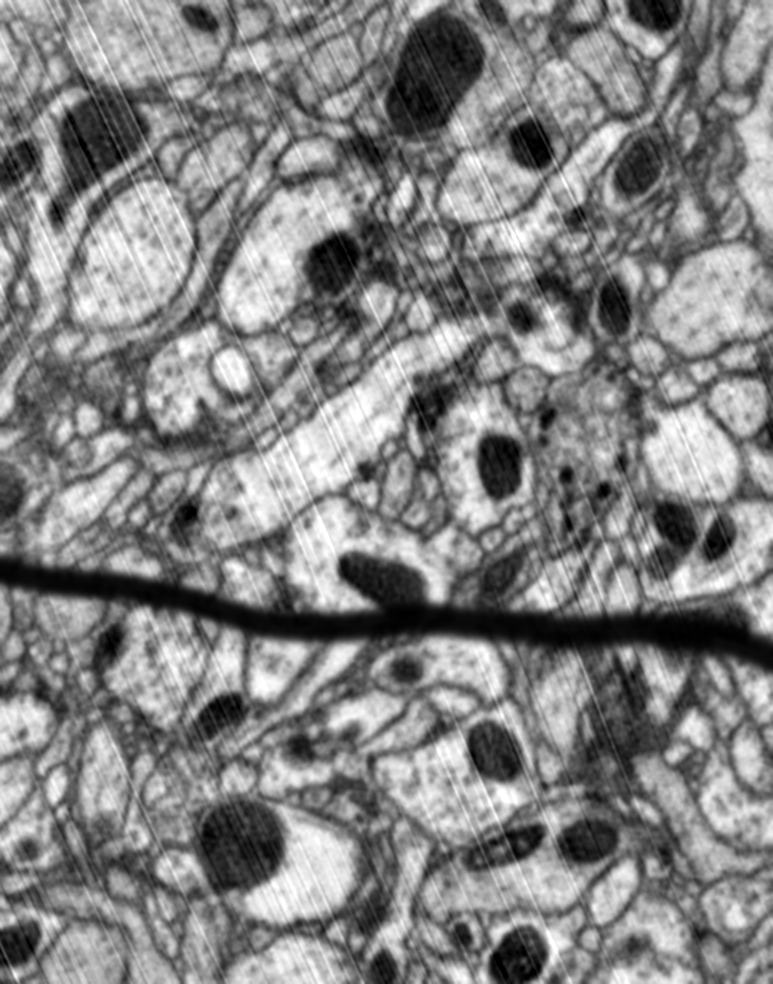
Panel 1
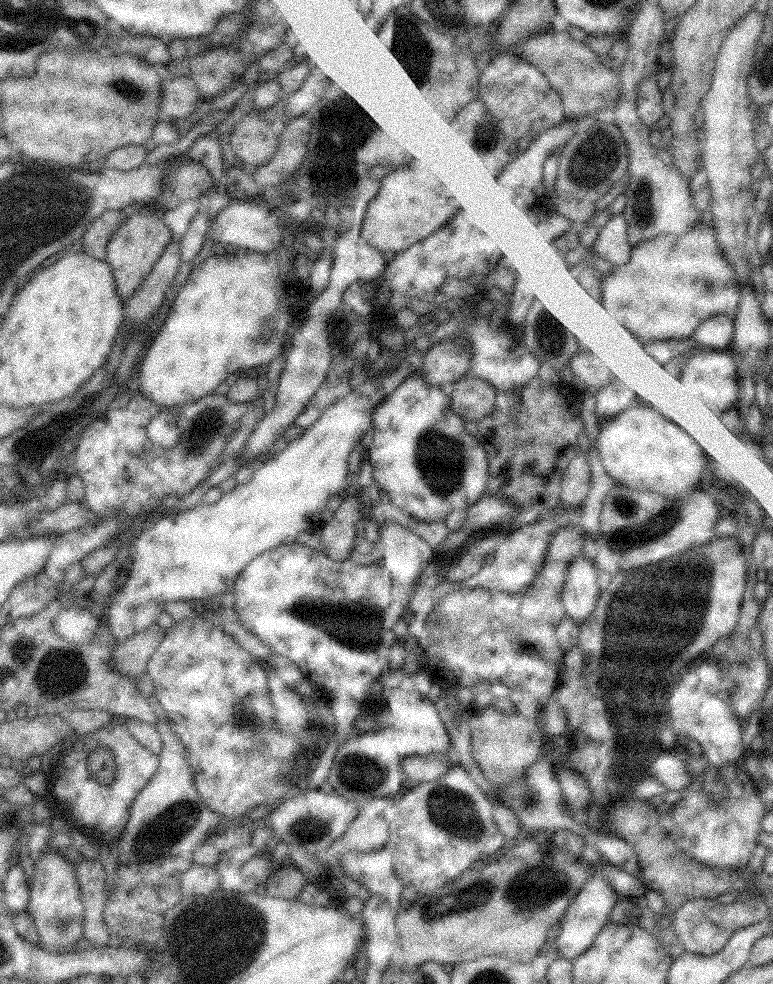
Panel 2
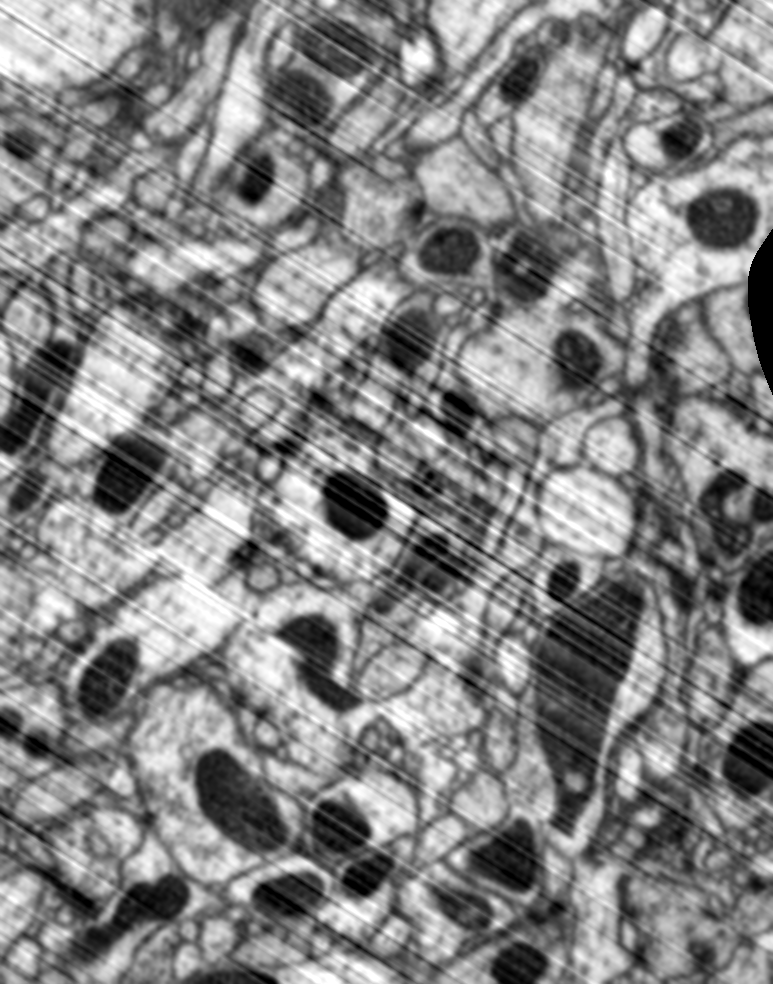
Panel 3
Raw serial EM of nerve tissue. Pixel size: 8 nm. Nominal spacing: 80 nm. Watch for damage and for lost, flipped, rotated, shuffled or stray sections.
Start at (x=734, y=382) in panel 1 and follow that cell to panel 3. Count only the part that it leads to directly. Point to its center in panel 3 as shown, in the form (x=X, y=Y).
(x=610, y=446)

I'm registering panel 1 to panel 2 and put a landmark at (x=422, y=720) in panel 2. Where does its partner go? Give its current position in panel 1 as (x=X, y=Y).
(x=474, y=649)

